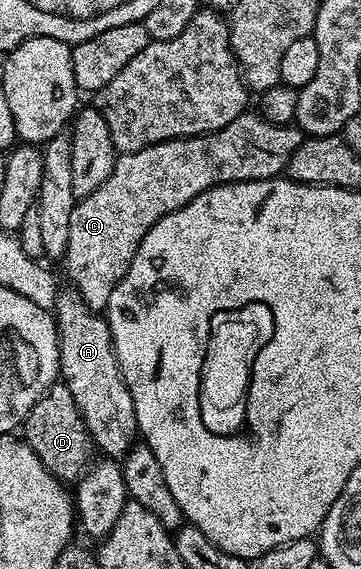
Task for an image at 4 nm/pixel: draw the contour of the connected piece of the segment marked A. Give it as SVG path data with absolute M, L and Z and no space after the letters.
M72 287L58 288L56 313L60 380L67 387L67 391L71 391L71 399L75 399L75 407L79 407L87 423L94 446L100 452L102 449L106 458L124 459L129 456L139 434L135 403L117 362L108 320L98 310L87 307L79 291Z

